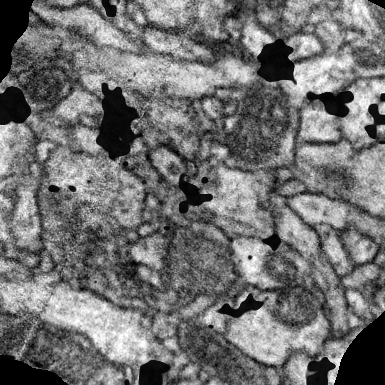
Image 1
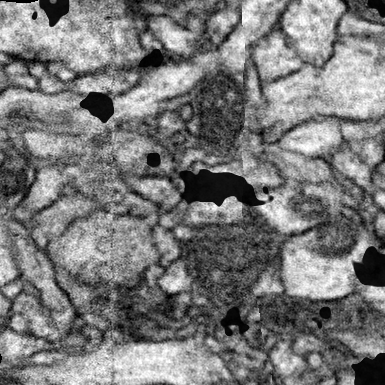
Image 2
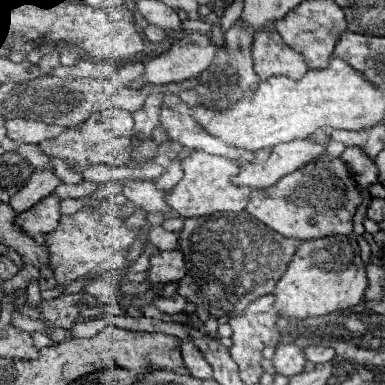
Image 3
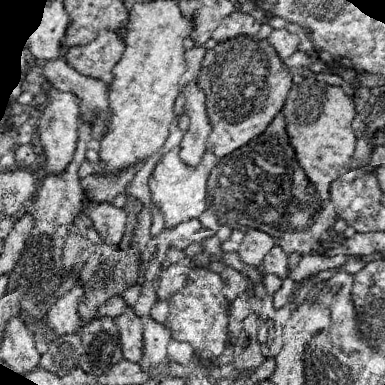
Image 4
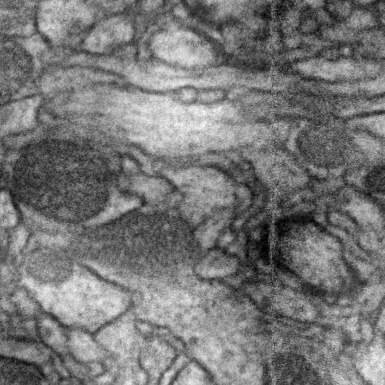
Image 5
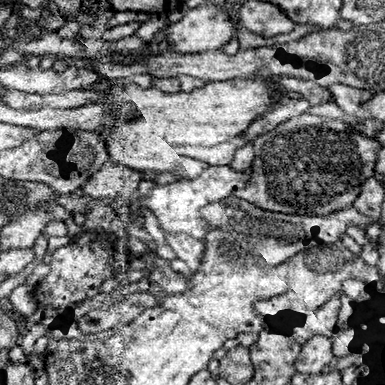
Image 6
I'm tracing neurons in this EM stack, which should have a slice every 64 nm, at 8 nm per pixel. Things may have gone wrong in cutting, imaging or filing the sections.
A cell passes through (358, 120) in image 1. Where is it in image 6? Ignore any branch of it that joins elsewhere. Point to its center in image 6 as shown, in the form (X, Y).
(306, 0)

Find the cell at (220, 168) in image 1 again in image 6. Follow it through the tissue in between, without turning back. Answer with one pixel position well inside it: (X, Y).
(177, 206)

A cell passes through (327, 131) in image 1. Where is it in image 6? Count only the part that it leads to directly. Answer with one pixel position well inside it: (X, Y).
(260, 18)

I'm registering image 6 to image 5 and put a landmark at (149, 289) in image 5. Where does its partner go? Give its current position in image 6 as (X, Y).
(245, 301)

